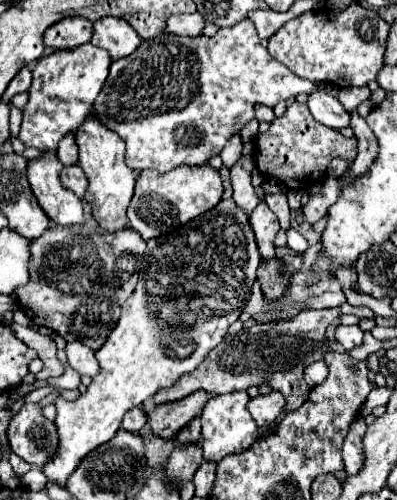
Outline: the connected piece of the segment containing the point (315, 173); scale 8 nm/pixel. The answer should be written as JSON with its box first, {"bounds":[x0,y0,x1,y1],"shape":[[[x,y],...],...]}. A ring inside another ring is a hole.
{"bounds":[254,103,356,191],"shape":[[[302,103],[290,105],[284,117],[274,119],[270,129],[266,133],[260,133],[254,143],[256,143],[254,161],[258,165],[258,171],[264,177],[278,179],[286,189],[296,189],[296,191],[302,191],[304,183],[308,189],[318,179],[322,179],[328,169],[328,163],[334,157],[344,157],[348,161],[356,157],[356,137],[346,139],[340,135],[338,129],[316,123],[308,107]]]}

